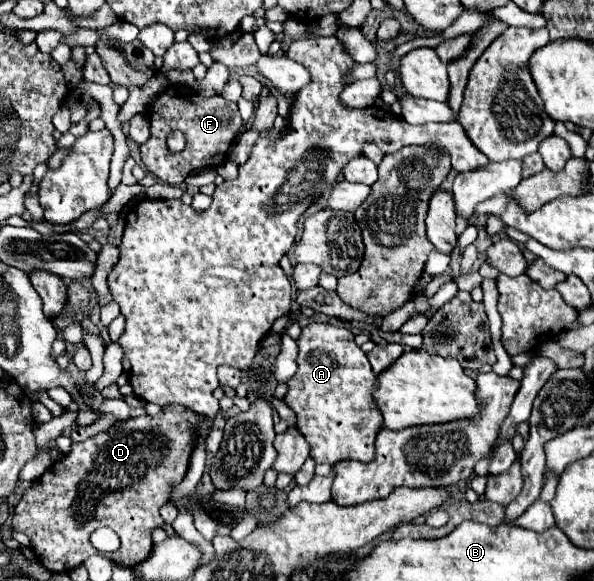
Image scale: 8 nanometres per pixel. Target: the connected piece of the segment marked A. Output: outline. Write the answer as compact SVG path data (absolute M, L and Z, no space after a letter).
M310 323L302 327L296 343L298 369L288 381L284 401L296 413L296 427L310 443L310 457L328 465L340 459L372 461L374 437L382 427L382 415L370 397L376 389L376 375L364 351L354 343L352 331L348 327Z

